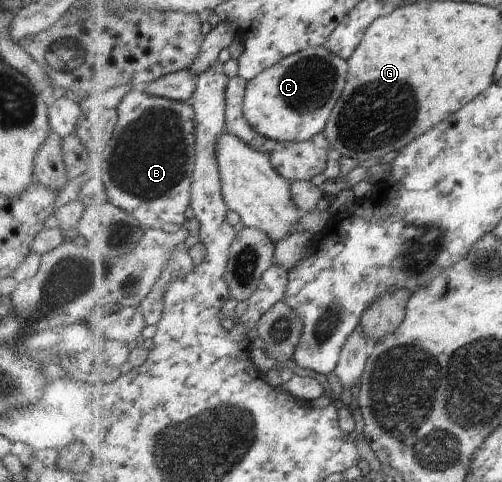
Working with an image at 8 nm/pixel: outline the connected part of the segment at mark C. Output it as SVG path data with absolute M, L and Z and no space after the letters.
M325 46L310 47L284 57L247 84L243 102L248 124L276 142L306 142L327 128L331 112L345 89L349 64Z

